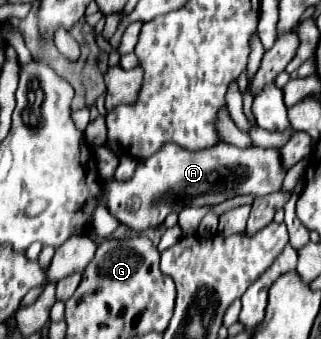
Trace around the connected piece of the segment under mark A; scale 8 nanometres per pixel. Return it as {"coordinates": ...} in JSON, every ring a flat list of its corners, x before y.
{"coordinates":[[167,143,159,153,155,153,153,157,141,161,137,165,137,171,133,175,133,179,129,181,115,181,115,179,103,179,107,181,107,205,109,211,123,223,129,225,131,229,143,231,147,227,159,227,163,223,163,219,175,209,175,205,193,205,193,207,201,207,201,205,215,205,221,203,225,199,237,197,237,195,255,195,255,197,263,197,269,193,275,193,283,187,283,179,287,175,287,167,283,165,281,159,281,151,271,147,271,149,263,149,263,147,247,147,247,149,239,149,231,143,217,143,213,147,201,149,201,151,187,151,179,145]]}

